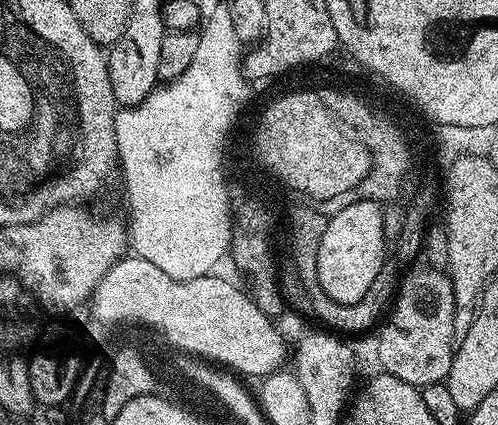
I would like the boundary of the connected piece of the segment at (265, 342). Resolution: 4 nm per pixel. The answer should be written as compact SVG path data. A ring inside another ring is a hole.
M126 255L110 267L103 279L99 279L99 287L95 287L91 298L92 305L97 321L113 319L150 325L149 329L165 336L174 345L174 350L224 367L245 379L269 377L287 361L287 342L276 337L249 301L232 293L228 285L213 275L173 281L171 275L159 271L155 263L147 263L147 259L136 255Z

